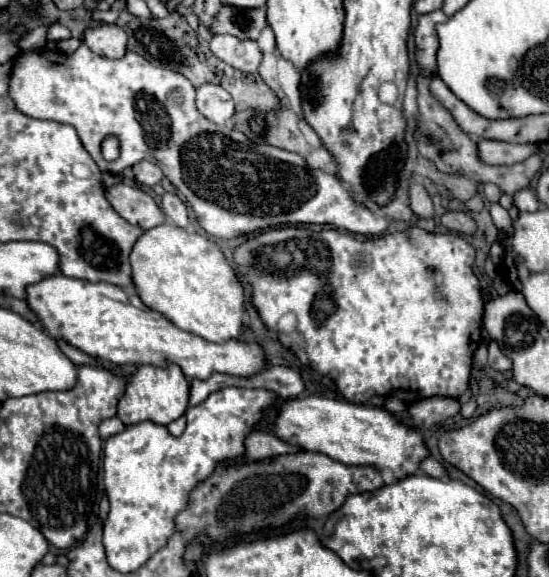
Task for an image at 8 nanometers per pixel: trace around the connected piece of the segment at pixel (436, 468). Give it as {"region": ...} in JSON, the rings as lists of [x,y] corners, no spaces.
{"region":[[[431,456],[425,458],[425,460],[421,462],[421,470],[423,470],[425,474],[433,476],[433,478],[441,478],[441,476],[445,476],[445,468],[443,468],[437,460],[433,460]]]}

